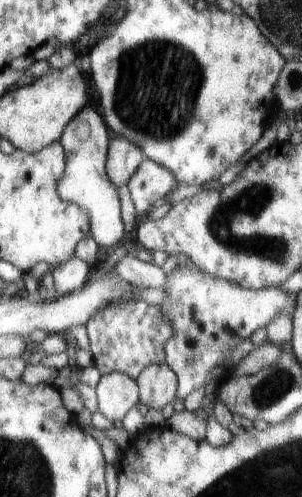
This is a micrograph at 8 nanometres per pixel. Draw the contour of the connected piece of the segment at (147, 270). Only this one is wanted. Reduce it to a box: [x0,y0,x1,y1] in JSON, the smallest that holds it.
[114,254,167,288]

